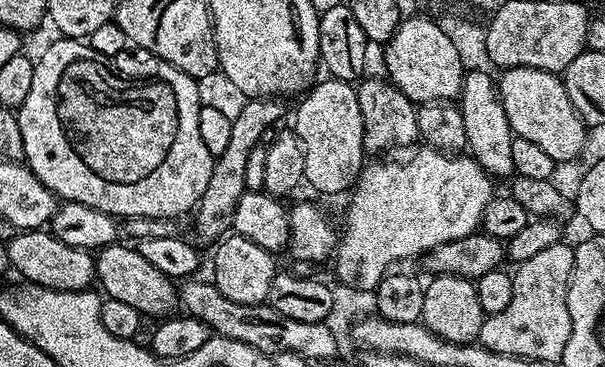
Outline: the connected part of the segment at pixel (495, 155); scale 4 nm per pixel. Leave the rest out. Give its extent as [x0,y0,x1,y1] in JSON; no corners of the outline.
[458,71,514,178]

